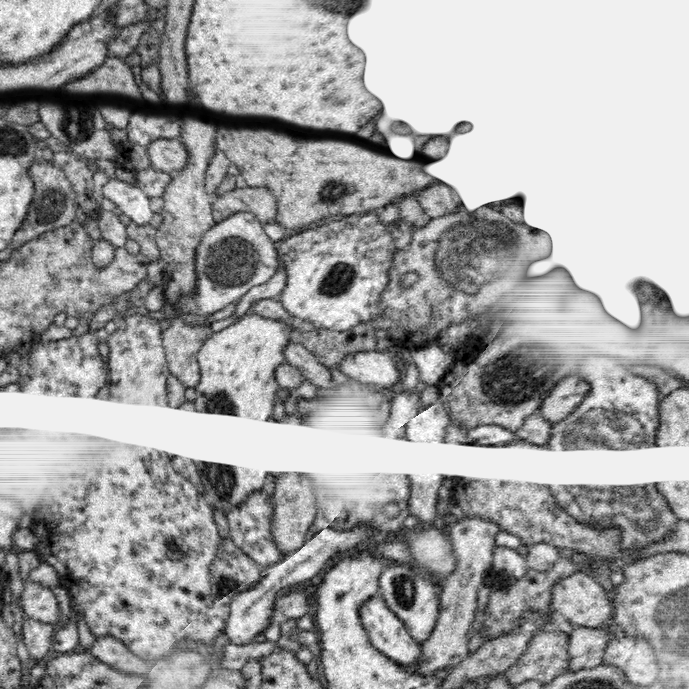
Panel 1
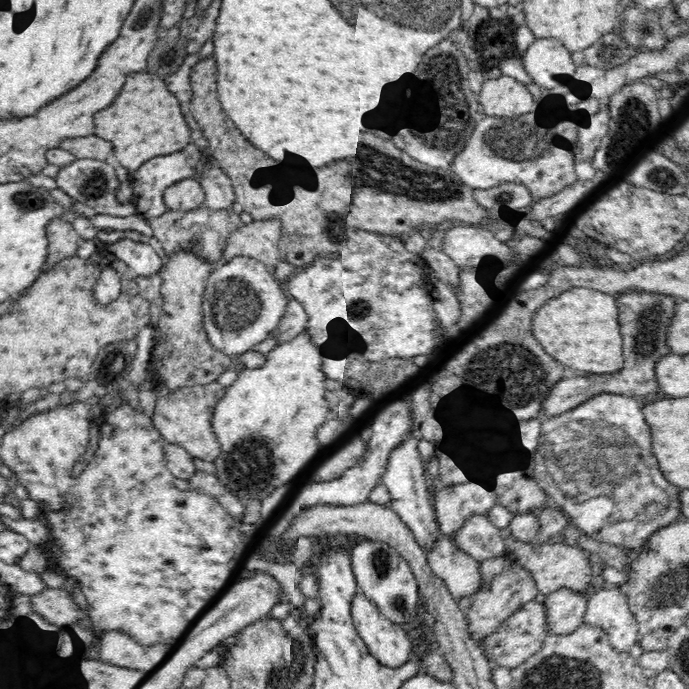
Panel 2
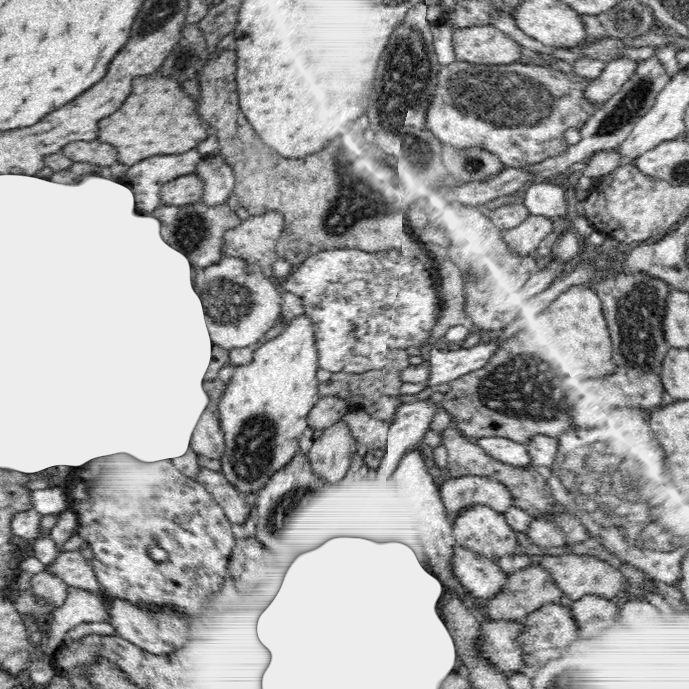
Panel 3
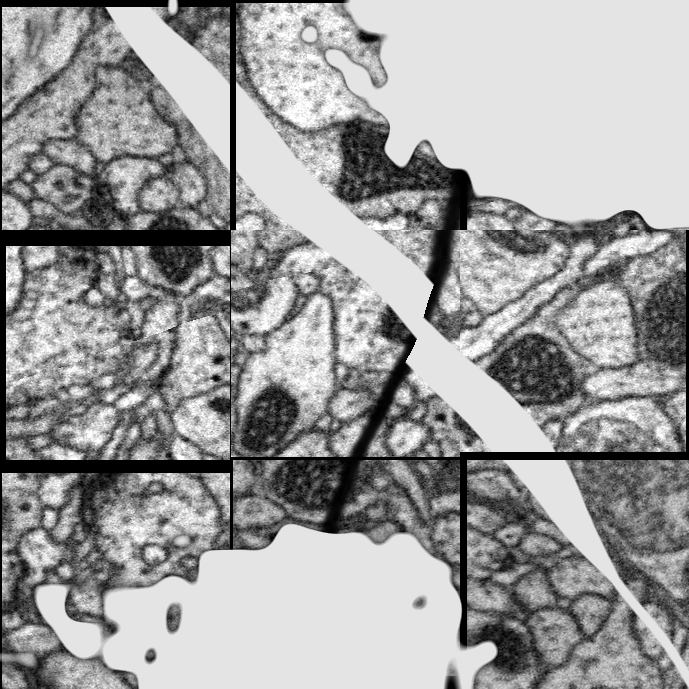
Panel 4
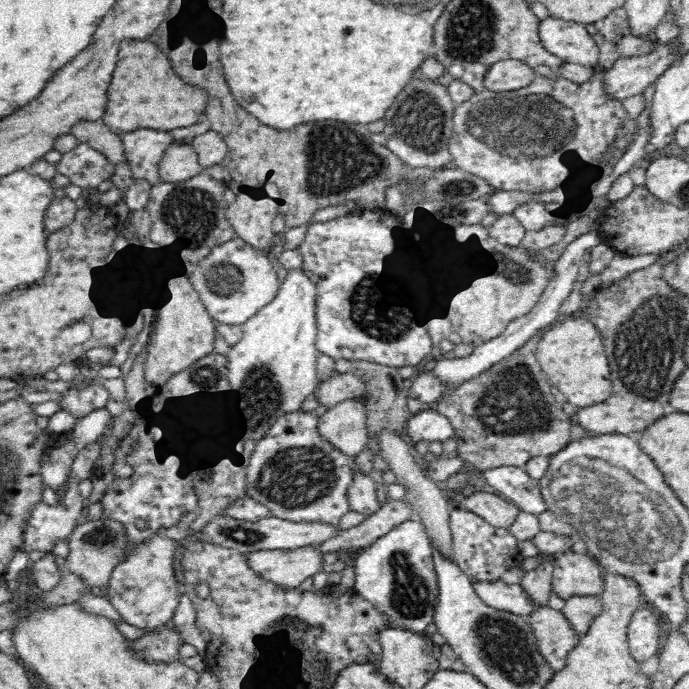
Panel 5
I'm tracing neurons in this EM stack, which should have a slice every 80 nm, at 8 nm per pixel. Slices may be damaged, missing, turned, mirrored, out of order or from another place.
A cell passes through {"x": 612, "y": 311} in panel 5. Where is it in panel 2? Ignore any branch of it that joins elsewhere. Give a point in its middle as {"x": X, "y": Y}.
{"x": 645, "y": 314}

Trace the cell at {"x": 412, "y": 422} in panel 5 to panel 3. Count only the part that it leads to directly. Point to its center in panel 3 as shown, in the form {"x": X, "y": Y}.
{"x": 412, "y": 419}

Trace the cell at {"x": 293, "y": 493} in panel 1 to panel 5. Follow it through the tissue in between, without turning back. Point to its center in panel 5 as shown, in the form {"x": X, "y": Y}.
{"x": 345, "y": 424}

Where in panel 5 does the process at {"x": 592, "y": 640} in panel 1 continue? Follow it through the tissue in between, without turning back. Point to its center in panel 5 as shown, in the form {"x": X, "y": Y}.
{"x": 581, "y": 611}

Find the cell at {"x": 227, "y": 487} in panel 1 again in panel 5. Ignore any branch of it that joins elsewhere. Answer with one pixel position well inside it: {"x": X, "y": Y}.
{"x": 273, "y": 368}

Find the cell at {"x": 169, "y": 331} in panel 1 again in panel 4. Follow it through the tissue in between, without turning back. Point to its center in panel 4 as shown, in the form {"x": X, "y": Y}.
{"x": 211, "y": 421}

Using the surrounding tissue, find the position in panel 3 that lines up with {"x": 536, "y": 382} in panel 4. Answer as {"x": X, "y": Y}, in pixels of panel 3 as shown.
{"x": 529, "y": 396}

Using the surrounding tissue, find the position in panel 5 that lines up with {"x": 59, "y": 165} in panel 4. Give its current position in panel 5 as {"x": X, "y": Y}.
{"x": 78, "y": 143}

